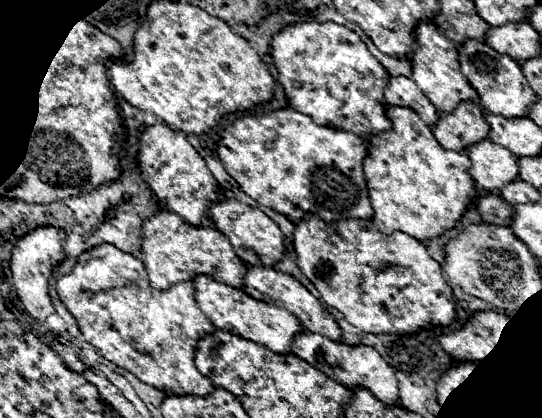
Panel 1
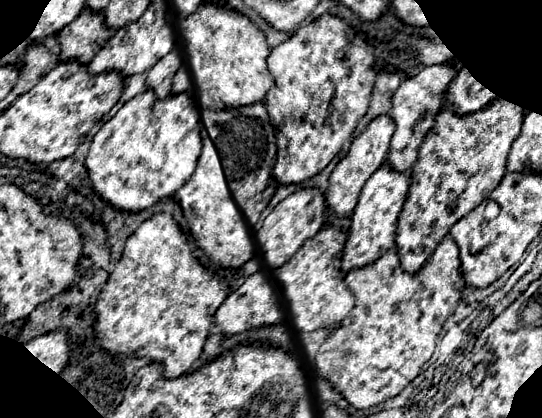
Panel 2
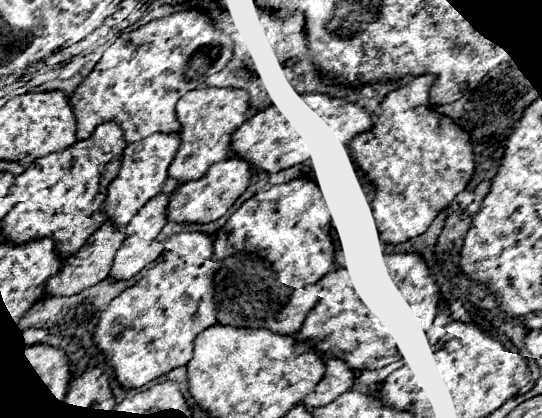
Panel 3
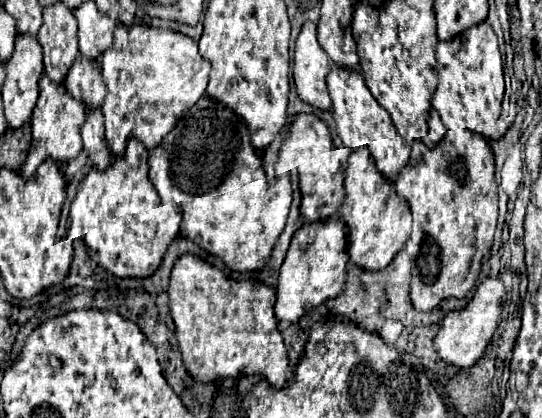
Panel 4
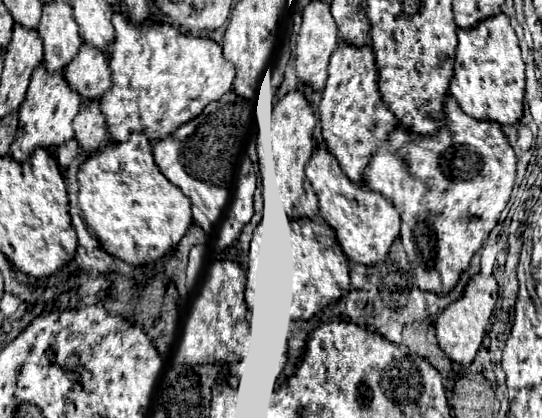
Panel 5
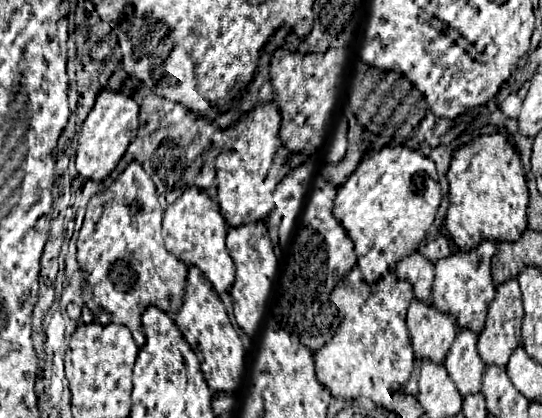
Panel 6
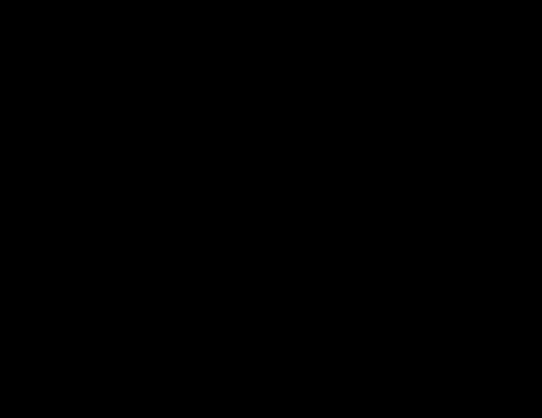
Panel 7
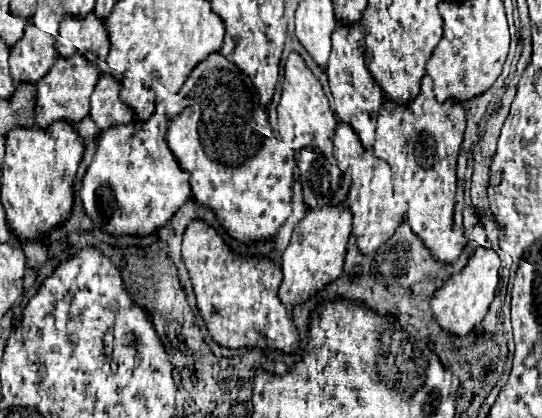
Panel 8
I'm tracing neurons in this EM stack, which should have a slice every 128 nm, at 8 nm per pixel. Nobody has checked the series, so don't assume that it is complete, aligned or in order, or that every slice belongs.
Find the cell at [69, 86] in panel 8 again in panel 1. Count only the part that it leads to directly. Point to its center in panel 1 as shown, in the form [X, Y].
[435, 61]

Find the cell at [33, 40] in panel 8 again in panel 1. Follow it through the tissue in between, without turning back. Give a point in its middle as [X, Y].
[502, 90]

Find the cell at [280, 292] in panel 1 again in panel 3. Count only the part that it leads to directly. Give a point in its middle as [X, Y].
[138, 249]

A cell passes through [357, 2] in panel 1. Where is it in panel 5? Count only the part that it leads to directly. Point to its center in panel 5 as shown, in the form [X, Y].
[30, 215]

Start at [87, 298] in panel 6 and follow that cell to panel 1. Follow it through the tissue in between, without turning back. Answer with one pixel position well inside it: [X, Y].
[151, 335]

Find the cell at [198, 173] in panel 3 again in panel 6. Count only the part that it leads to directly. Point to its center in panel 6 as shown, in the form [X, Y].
[191, 227]

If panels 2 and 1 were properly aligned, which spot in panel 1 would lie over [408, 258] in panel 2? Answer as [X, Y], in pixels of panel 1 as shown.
[209, 349]

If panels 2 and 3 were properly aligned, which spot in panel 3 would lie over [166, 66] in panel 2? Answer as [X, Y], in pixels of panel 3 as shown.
[343, 382]

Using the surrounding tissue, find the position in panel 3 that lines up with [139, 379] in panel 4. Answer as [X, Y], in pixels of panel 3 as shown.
[497, 209]

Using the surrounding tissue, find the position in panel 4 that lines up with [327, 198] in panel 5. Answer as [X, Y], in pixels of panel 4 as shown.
[358, 187]

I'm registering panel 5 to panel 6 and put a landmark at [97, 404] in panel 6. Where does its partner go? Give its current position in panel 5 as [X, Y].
[491, 40]

